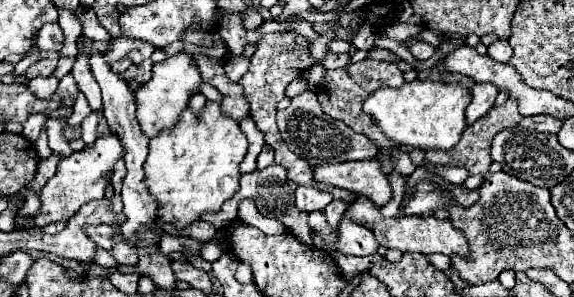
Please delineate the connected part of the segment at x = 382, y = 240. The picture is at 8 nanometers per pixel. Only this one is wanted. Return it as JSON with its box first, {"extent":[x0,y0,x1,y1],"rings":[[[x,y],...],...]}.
{"extent":[343,196,469,256],"rings":[[[359,196],[353,204],[349,204],[343,218],[349,218],[349,220],[369,228],[375,234],[375,240],[385,248],[397,248],[401,252],[419,252],[419,254],[439,252],[439,254],[447,254],[447,256],[455,256],[455,254],[467,256],[467,252],[469,252],[463,232],[459,232],[451,224],[451,220],[439,220],[439,218],[433,218],[433,216],[393,216],[393,218],[385,218],[385,216],[381,216],[379,208],[375,204],[371,204],[371,200],[367,200],[365,196]]]}

